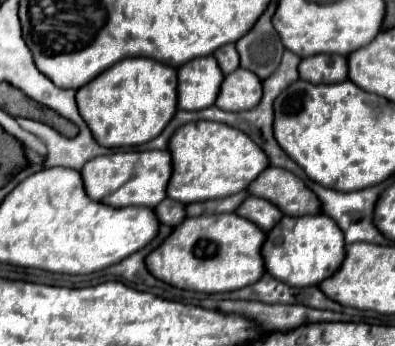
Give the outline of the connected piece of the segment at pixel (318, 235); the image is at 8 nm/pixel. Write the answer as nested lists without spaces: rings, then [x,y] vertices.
[[[317,213],[315,217],[281,217],[275,229],[265,233],[265,243],[261,247],[261,257],[267,273],[291,287],[319,285],[323,279],[331,277],[345,257],[343,233],[335,221],[327,215]]]

